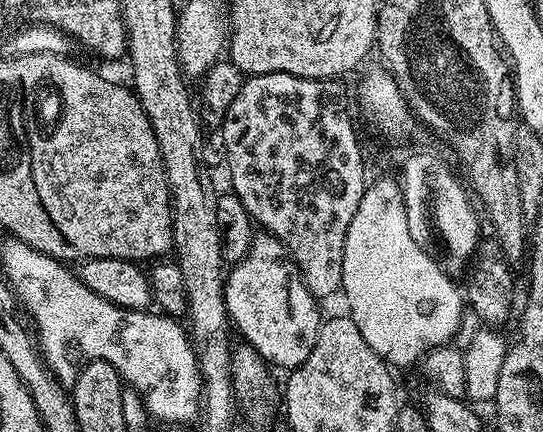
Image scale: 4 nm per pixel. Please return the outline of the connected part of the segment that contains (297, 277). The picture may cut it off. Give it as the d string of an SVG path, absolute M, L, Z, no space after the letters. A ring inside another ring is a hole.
M256 234L247 256L226 272L223 296L234 330L239 330L247 338L246 346L253 348L272 368L300 367L305 357L313 353L321 322L320 304L309 293L303 274L277 237Z

